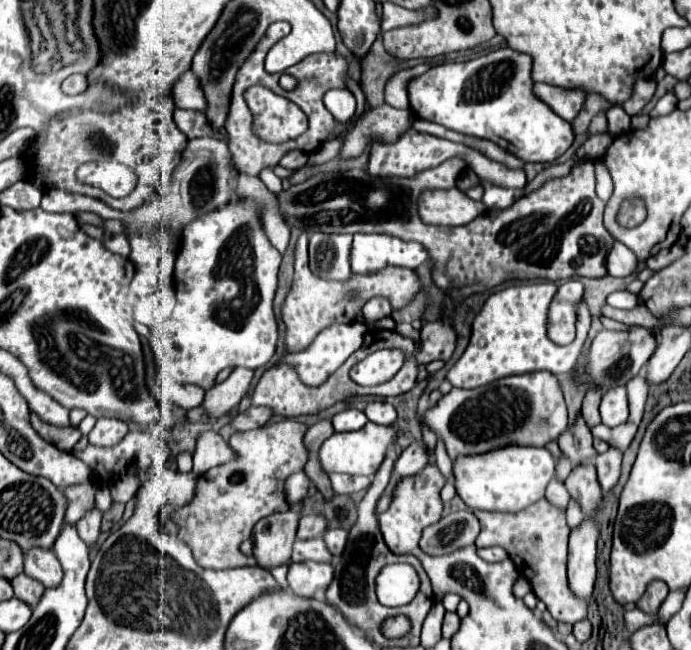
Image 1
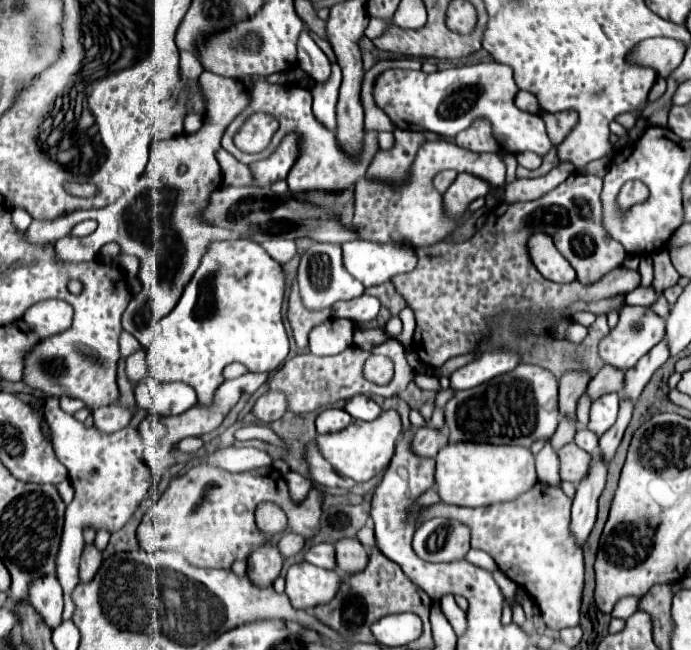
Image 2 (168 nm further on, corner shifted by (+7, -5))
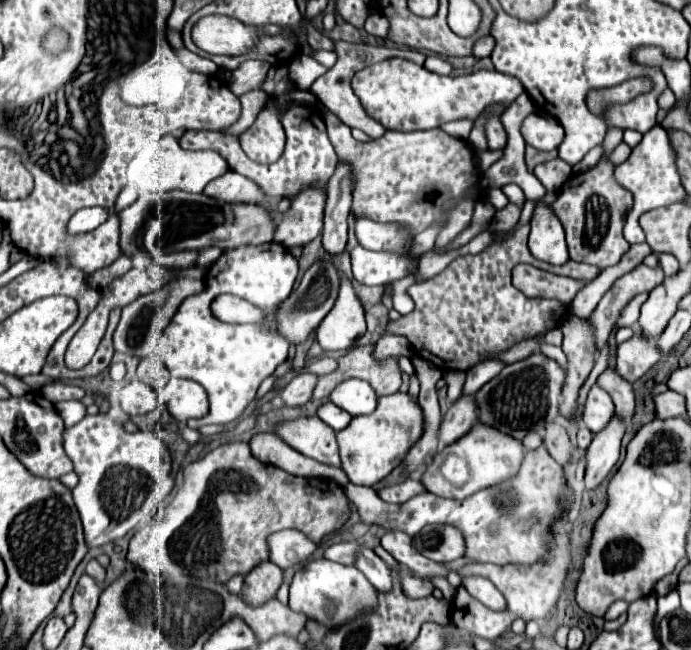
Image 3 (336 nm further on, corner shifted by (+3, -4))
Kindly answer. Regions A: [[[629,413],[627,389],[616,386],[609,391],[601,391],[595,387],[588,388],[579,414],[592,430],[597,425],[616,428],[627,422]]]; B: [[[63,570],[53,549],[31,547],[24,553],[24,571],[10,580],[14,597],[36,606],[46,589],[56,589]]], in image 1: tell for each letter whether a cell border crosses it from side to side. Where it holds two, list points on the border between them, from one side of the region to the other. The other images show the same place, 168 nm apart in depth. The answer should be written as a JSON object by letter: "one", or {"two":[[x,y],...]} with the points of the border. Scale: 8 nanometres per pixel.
{"A":{"two":[[604,391],[599,403],[599,414],[602,424]]},"B":{"two":[[24,570],[30,577],[46,588]]}}

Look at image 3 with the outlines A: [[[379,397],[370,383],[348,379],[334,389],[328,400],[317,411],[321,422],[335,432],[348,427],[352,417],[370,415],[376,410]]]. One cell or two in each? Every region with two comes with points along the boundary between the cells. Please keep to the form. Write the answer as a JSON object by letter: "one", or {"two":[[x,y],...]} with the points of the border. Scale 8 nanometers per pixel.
{"A":{"two":[[328,400],[331,400],[353,416]]}}

